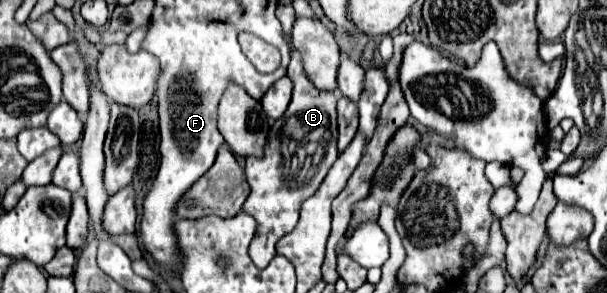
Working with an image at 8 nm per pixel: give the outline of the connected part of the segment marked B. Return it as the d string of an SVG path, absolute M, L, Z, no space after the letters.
M291 49L287 77L293 81L293 99L285 115L271 127L263 159L247 157L245 163L249 197L243 203L243 213L257 221L257 233L249 245L249 257L257 267L269 265L269 261L275 257L275 243L297 225L301 203L317 191L339 155L335 113L337 95L319 91L307 81L301 55L295 49Z

